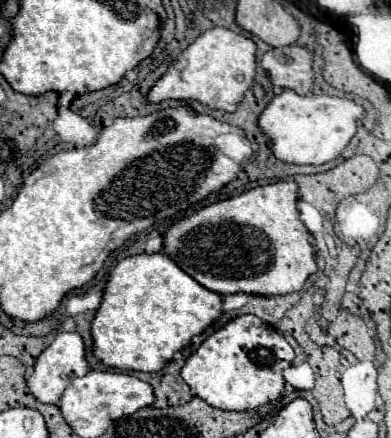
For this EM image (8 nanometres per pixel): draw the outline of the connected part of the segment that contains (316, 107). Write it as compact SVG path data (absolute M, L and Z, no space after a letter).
M285 89L281 95L273 97L261 111L257 123L265 137L271 141L271 153L291 165L323 165L341 155L349 139L357 131L357 119L363 109L349 101L329 95L297 95Z

